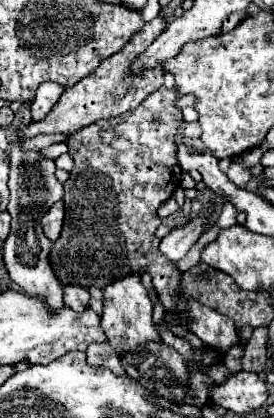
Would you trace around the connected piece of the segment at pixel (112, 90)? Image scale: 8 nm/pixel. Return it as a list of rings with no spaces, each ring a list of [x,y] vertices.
[[[156,17],[154,21],[146,23],[138,33],[132,35],[130,43],[110,55],[108,59],[104,59],[98,69],[90,75],[86,75],[86,79],[80,79],[78,85],[74,87],[68,87],[62,95],[62,99],[58,99],[58,103],[54,105],[54,109],[48,113],[48,117],[44,121],[38,121],[38,123],[30,123],[22,133],[24,137],[36,137],[36,135],[44,135],[44,133],[64,133],[64,135],[72,135],[96,121],[102,121],[102,119],[112,119],[112,117],[118,117],[122,113],[126,113],[128,109],[132,107],[138,107],[152,91],[160,89],[162,87],[162,69],[152,69],[152,71],[144,71],[144,77],[130,77],[128,75],[128,65],[132,59],[136,59],[166,27],[166,21]]]

